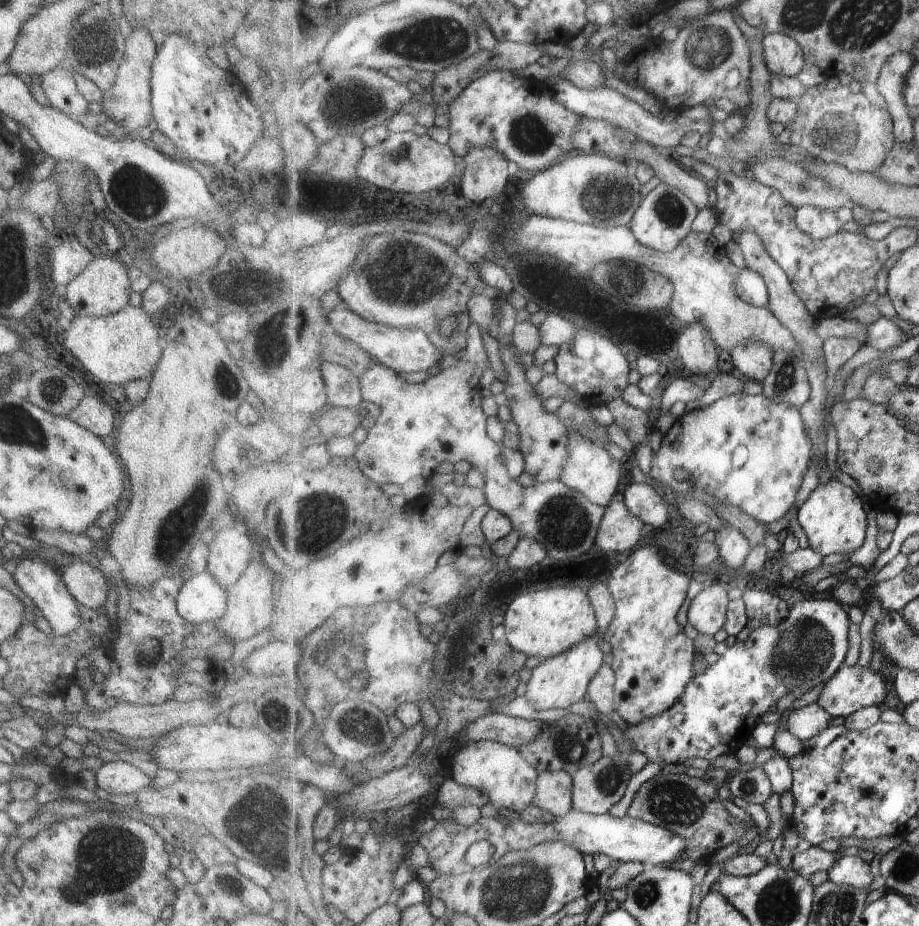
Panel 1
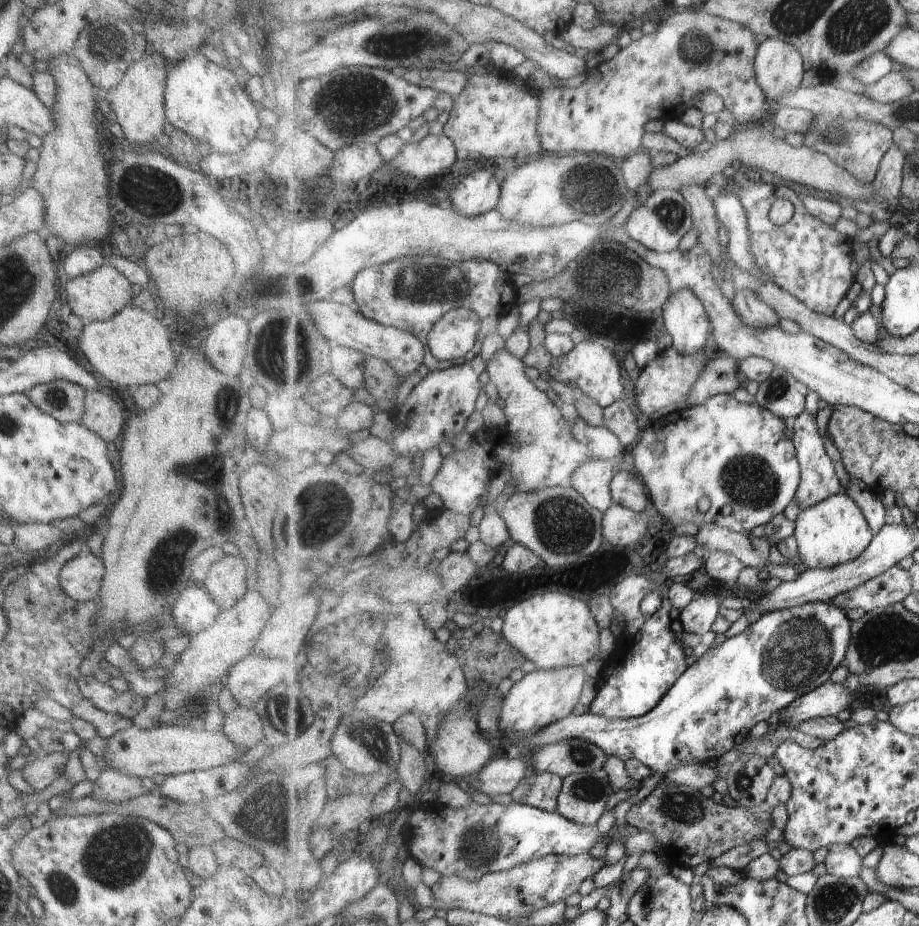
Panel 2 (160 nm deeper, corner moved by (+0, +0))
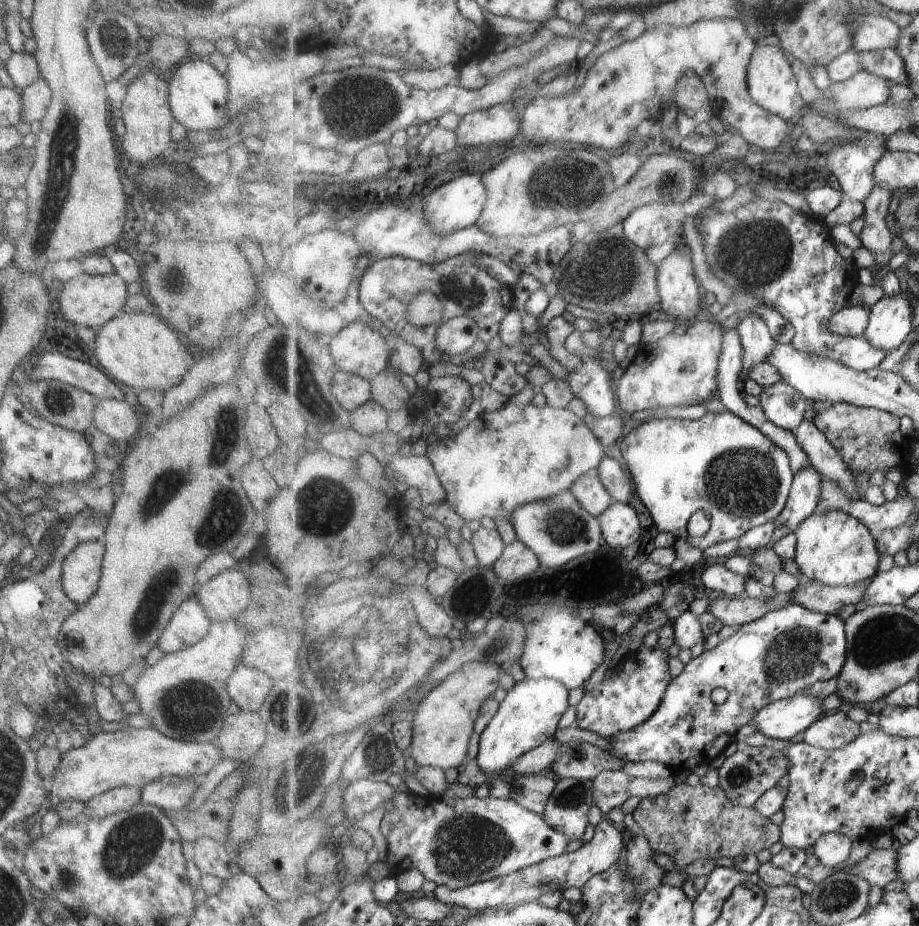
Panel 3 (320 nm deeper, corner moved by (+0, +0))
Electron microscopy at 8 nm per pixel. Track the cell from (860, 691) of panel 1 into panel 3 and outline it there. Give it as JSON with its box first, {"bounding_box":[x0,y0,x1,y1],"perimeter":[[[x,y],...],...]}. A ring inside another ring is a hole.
{"bounding_box":[750,692,823,742],"perimeter":[[[799,692],[793,698],[767,705],[750,724],[765,737],[788,742],[795,734],[804,733],[823,714],[819,698]]]}

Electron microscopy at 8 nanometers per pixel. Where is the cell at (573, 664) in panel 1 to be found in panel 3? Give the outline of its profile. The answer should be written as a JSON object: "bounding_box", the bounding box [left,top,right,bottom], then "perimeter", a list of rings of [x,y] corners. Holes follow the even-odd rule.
{"bounding_box":[475,679,570,777],"perimeter":[[[529,679],[517,682],[507,690],[506,697],[500,702],[497,714],[489,721],[487,728],[481,733],[478,753],[475,756],[479,768],[489,777],[505,776],[512,773],[514,764],[521,755],[541,746],[559,730],[559,720],[563,718],[565,710],[569,708],[570,688],[557,679]]]}

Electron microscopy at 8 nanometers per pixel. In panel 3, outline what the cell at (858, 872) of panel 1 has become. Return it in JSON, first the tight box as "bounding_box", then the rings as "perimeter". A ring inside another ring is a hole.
{"bounding_box":[813,833,855,866],"perimeter":[[[829,833],[821,837],[813,846],[814,854],[825,866],[841,866],[849,860],[851,848],[855,846],[855,841],[846,834]]]}

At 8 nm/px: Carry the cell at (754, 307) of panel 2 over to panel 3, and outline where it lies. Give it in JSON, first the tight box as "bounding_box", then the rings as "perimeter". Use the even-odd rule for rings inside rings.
{"bounding_box":[736,315,777,380],"perimeter":[[[750,315],[736,326],[742,338],[743,345],[743,368],[741,369],[741,380],[750,379],[749,373],[753,366],[765,363],[768,356],[777,346],[775,338],[771,336],[767,324],[756,315]]]}

